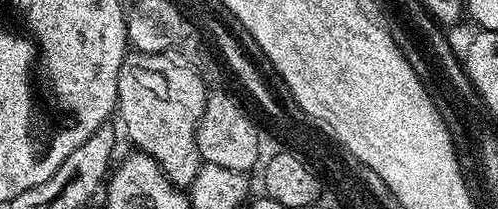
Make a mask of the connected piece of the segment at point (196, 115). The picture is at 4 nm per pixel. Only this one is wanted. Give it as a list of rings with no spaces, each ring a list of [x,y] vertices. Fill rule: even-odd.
[[[136,51],[126,54],[118,86],[117,115],[133,145],[151,156],[173,184],[188,188],[203,162],[197,144],[197,126],[203,117],[207,87],[197,84],[182,62],[166,54]]]

